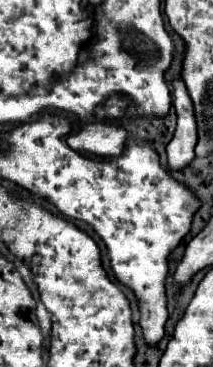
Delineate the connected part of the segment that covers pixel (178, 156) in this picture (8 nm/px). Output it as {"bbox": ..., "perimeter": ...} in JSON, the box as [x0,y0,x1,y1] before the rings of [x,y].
{"bbox":[167,81,197,171],"perimeter":[[[173,81],[173,107],[177,111],[177,129],[167,145],[167,163],[173,171],[181,171],[195,159],[193,149],[197,143],[193,103],[183,81]]]}

